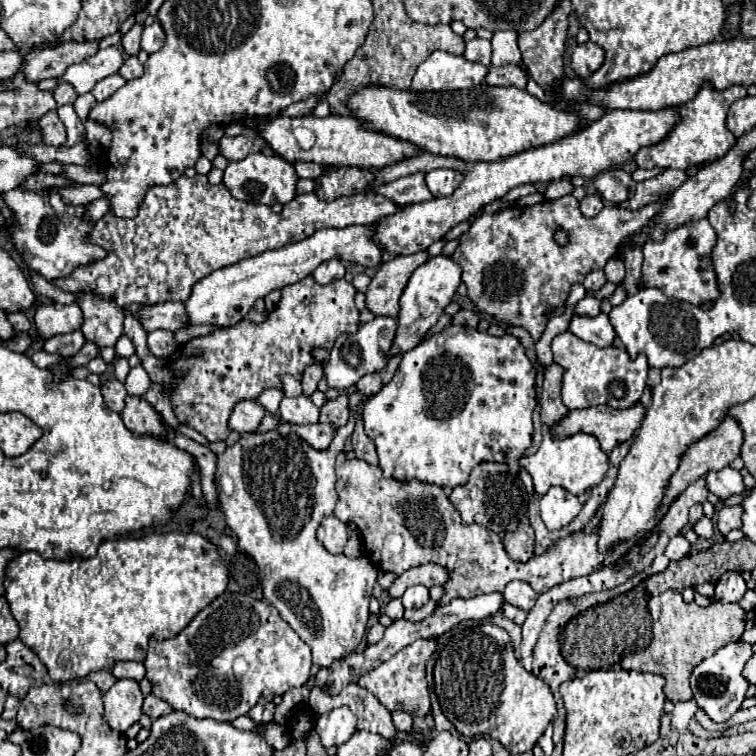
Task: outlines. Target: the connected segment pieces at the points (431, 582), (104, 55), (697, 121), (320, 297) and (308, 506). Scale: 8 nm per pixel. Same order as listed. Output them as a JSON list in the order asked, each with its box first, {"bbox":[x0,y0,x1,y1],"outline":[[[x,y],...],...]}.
[{"bbox":[389,564,449,598],"outline":[[[421,564],[421,566],[415,566],[415,568],[409,568],[407,572],[403,572],[395,582],[393,586],[389,588],[389,594],[393,598],[401,598],[403,592],[409,588],[409,586],[415,586],[415,584],[423,584],[423,586],[443,586],[445,582],[449,580],[449,572],[447,568],[439,566],[439,564]]]},{"bbox":[59,46,123,94],"outline":[[[111,46],[111,48],[99,50],[97,54],[93,54],[91,58],[83,60],[79,64],[69,66],[67,72],[59,80],[69,82],[77,94],[87,94],[87,92],[91,92],[91,88],[95,86],[97,80],[117,74],[121,64],[123,64],[123,52],[115,46]]]},{"bbox":[635,84,747,170],"outline":[[[703,84],[691,102],[679,106],[683,120],[673,128],[673,132],[663,142],[639,150],[635,156],[635,162],[639,164],[639,168],[659,166],[659,168],[681,168],[681,170],[685,170],[693,164],[701,164],[707,160],[711,162],[711,160],[721,158],[735,144],[735,136],[725,126],[727,110],[735,100],[745,98],[745,96],[747,96],[747,90],[743,86],[731,86],[727,90],[717,92],[711,84]]]},{"bbox":[167,276,359,442],"outline":[[[307,276],[295,284],[285,286],[283,296],[275,310],[267,314],[261,324],[255,324],[243,318],[239,324],[229,328],[215,328],[207,336],[197,336],[183,344],[167,358],[167,368],[173,374],[173,388],[169,390],[171,406],[181,424],[187,424],[201,432],[209,442],[219,442],[229,436],[229,416],[237,402],[241,400],[255,400],[265,388],[281,388],[281,376],[291,374],[293,378],[301,380],[303,370],[315,362],[313,348],[327,348],[331,350],[337,336],[343,332],[355,332],[359,328],[359,310],[353,304],[355,286],[347,280],[335,280],[327,286],[321,286]]]},{"bbox":[215,412,379,668],"outline":[[[351,412],[347,426],[337,430],[331,446],[323,452],[311,448],[305,440],[299,440],[299,436],[283,436],[281,452],[281,434],[277,430],[243,434],[235,446],[229,446],[223,454],[219,454],[215,474],[219,502],[221,510],[225,512],[227,526],[239,538],[239,548],[243,548],[261,570],[259,580],[263,598],[277,608],[279,616],[313,650],[313,664],[321,668],[349,656],[363,640],[369,618],[369,598],[379,574],[379,568],[371,564],[367,556],[347,558],[345,554],[331,554],[317,540],[317,528],[321,520],[333,514],[337,502],[333,466],[337,454],[343,452],[343,444],[351,436],[353,426],[355,414]]]}]

